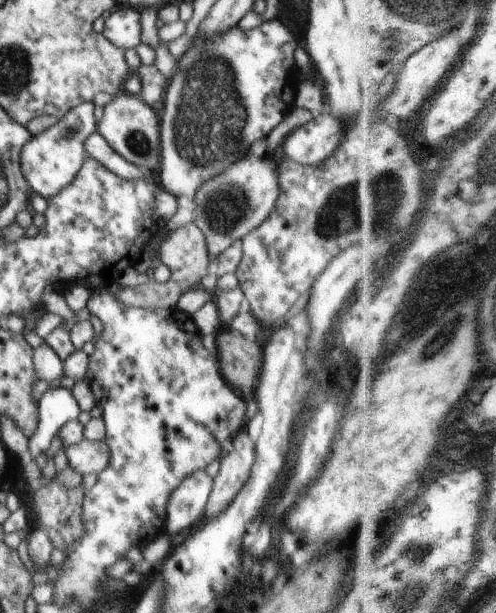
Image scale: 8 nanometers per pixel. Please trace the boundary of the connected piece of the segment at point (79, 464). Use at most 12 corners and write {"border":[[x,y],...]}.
{"border":[[105,440],[65,447],[80,475],[102,473],[110,463]]}

